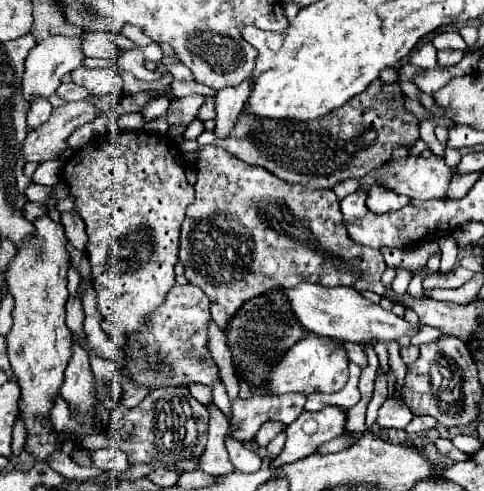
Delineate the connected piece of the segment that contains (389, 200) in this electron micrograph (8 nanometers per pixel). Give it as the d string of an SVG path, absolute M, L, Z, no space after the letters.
M373 185L369 191L367 199L371 211L375 213L387 213L387 211L397 211L409 203L407 195L399 195L393 189L385 189L381 185Z

